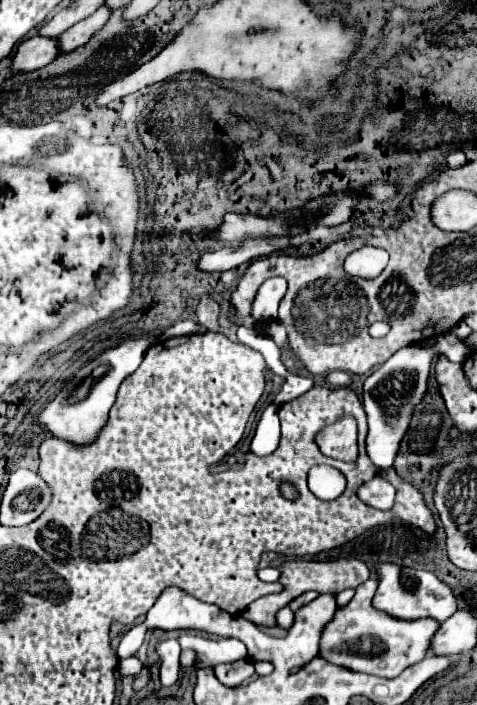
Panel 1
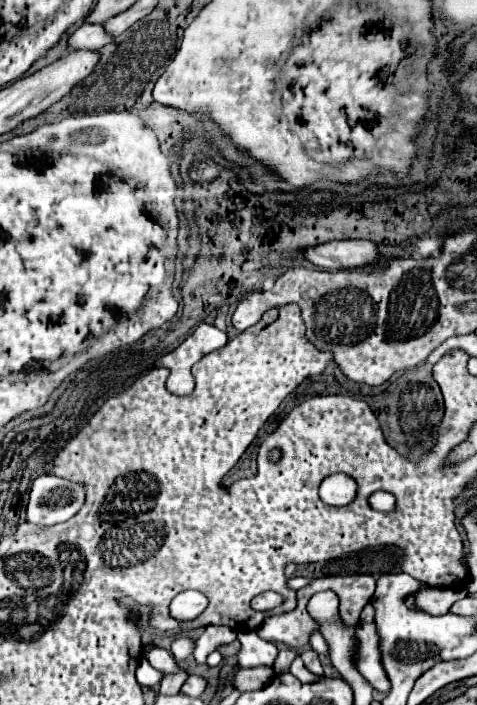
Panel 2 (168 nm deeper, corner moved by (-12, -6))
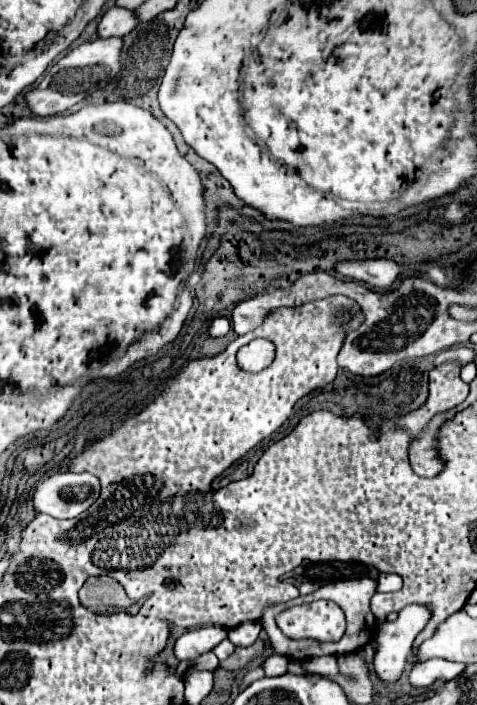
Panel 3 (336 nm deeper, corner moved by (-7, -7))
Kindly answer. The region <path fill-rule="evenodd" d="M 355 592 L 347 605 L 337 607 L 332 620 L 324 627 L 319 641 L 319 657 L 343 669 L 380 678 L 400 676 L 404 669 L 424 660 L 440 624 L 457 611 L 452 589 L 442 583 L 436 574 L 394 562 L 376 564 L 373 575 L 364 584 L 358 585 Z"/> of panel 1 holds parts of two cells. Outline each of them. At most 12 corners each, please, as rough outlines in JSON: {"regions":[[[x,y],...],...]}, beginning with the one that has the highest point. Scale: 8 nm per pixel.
{"regions":[[[384,562],[372,605],[401,621],[441,624],[457,611],[431,571]],[[371,575],[319,641],[332,665],[394,678],[440,628],[372,605]]]}

